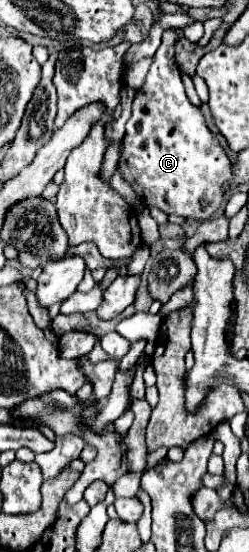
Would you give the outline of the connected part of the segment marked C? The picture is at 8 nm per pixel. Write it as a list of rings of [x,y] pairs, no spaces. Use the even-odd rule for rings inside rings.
[[[166,29],[148,77],[134,97],[118,169],[146,205],[154,205],[166,215],[176,213],[192,219],[208,219],[224,203],[222,187],[232,179],[232,163],[218,139],[208,131],[202,111],[196,109],[184,93],[174,61],[176,41],[176,31]]]

